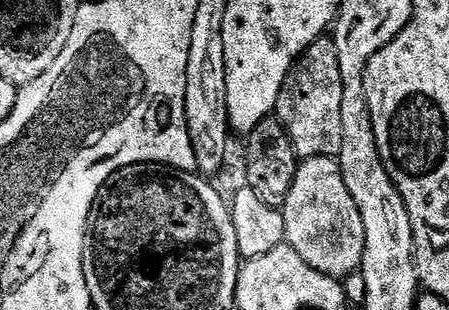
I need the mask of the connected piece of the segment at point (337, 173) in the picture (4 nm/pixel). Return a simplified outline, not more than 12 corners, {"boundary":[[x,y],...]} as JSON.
{"boundary":[[305,157],[285,241],[337,280],[361,269],[364,222],[335,157]]}

